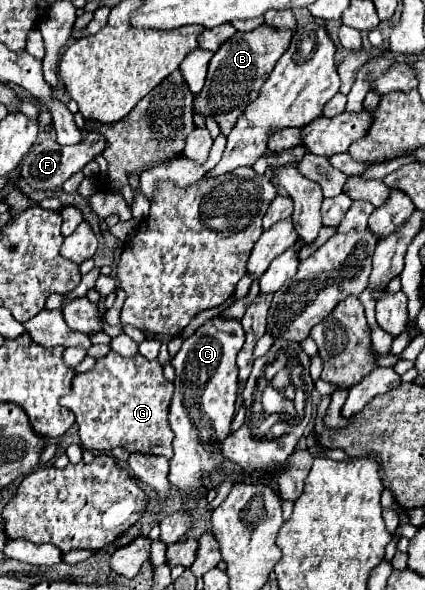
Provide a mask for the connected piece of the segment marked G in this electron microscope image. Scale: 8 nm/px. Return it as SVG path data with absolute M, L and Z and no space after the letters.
M109 351L105 357L97 359L95 367L87 373L77 373L71 381L71 391L61 397L61 405L71 409L77 417L81 445L89 451L111 451L113 447L125 447L129 453L139 451L145 455L163 455L167 459L173 457L173 432L169 431L167 421L169 401L173 395L173 383L163 377L163 369L159 361L149 361L141 355L121 357L115 351Z

